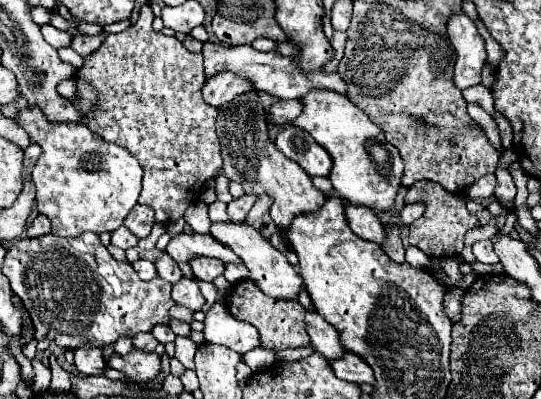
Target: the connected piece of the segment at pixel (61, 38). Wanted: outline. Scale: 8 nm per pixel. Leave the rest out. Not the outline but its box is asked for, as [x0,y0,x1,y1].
[41,24,73,48]

